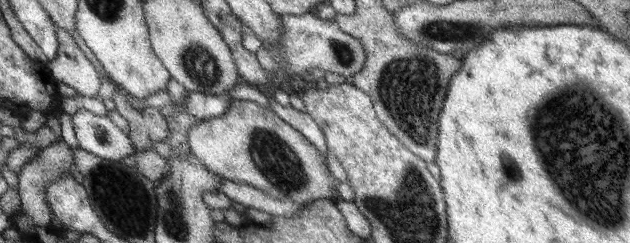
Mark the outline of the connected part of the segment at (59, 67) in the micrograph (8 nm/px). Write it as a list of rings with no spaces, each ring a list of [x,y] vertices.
[[[57,25],[55,30],[58,47],[54,59],[51,59],[47,65],[49,75],[54,83],[60,81],[72,87],[81,96],[96,98],[101,86],[101,76],[86,60],[69,33]]]

